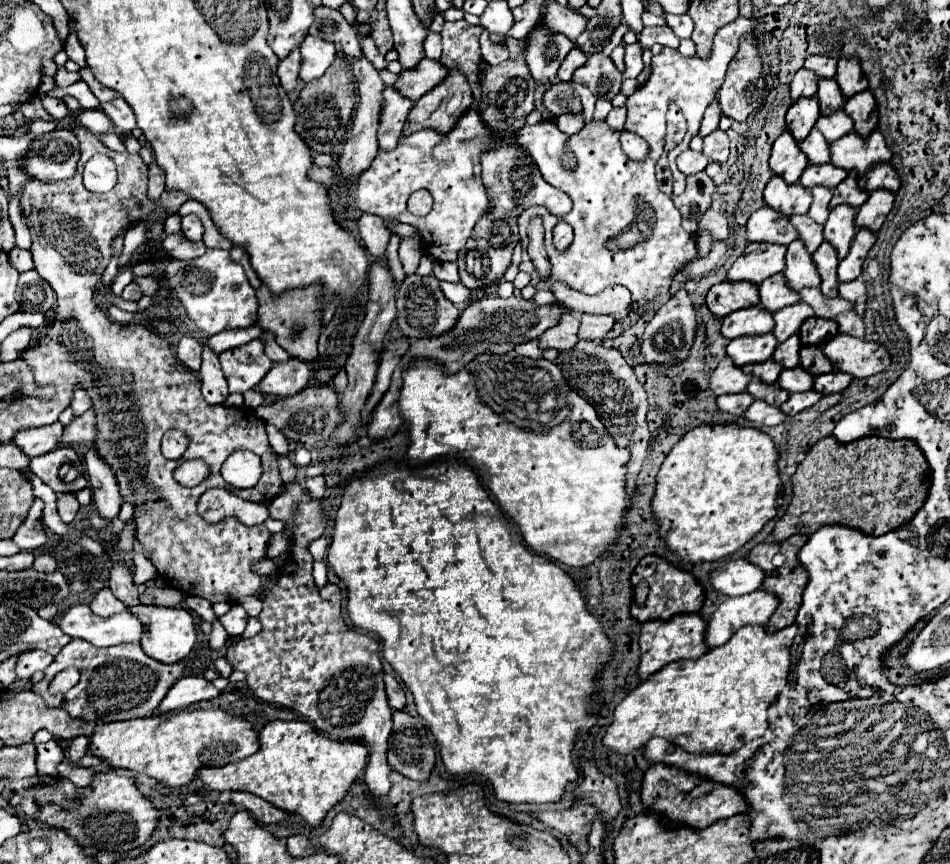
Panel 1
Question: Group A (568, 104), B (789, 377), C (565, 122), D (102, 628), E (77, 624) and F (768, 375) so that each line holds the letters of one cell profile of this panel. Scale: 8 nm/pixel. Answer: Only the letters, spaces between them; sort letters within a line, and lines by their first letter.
A
B
C
D E
F

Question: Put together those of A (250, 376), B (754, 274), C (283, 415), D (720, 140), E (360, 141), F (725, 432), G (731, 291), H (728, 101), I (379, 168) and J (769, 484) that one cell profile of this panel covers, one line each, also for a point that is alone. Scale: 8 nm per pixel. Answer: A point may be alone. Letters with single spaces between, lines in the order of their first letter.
A
B
C
D
E
F J
G
H
I

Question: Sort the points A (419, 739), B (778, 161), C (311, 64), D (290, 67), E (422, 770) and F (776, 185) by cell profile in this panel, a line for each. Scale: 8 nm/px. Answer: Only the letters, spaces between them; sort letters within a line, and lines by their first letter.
A E
B
C
D
F

